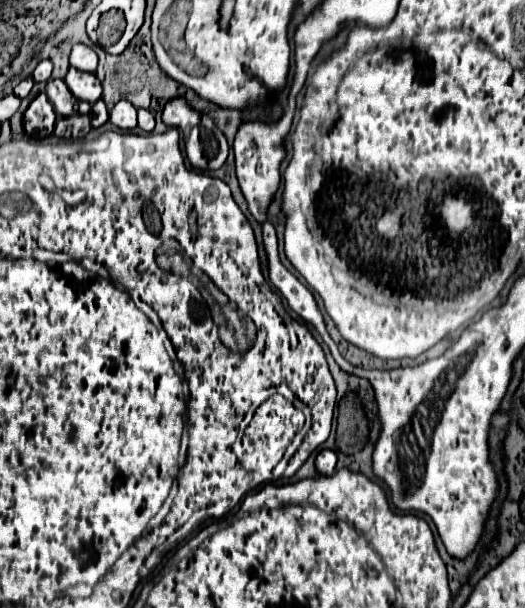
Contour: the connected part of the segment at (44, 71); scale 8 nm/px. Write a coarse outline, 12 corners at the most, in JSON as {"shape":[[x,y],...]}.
{"shape":[[42,60],[36,66],[34,82],[48,82],[52,62]]}

